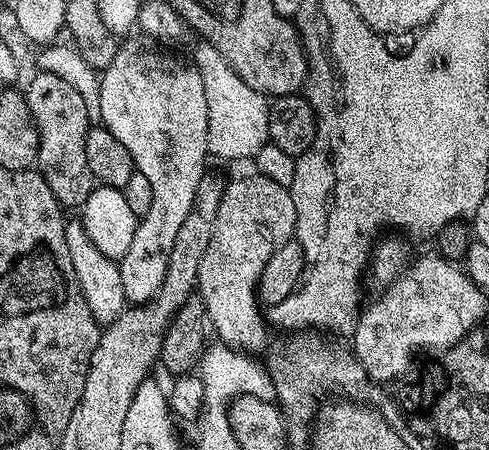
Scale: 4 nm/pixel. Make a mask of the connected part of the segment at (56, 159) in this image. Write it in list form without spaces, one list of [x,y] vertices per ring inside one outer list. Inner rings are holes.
[[[38,70],[35,73],[24,91],[28,110],[32,110],[40,138],[36,168],[42,173],[44,182],[48,182],[48,190],[52,190],[63,209],[78,210],[96,187],[92,170],[88,170],[88,158],[84,155],[84,138],[86,131],[92,127],[92,121],[76,86],[68,86],[64,78],[56,78],[56,74],[51,72]]]

